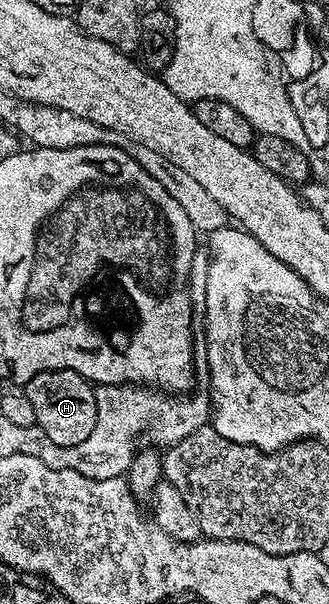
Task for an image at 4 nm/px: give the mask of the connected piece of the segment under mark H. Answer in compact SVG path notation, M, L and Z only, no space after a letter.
M70 369L43 371L34 377L30 377L30 381L23 384L23 389L26 397L30 397L30 406L34 409L36 426L40 427L46 437L50 437L50 440L54 441L54 444L62 446L79 445L93 432L95 419L98 417L95 408L96 387L78 373L74 373Z

